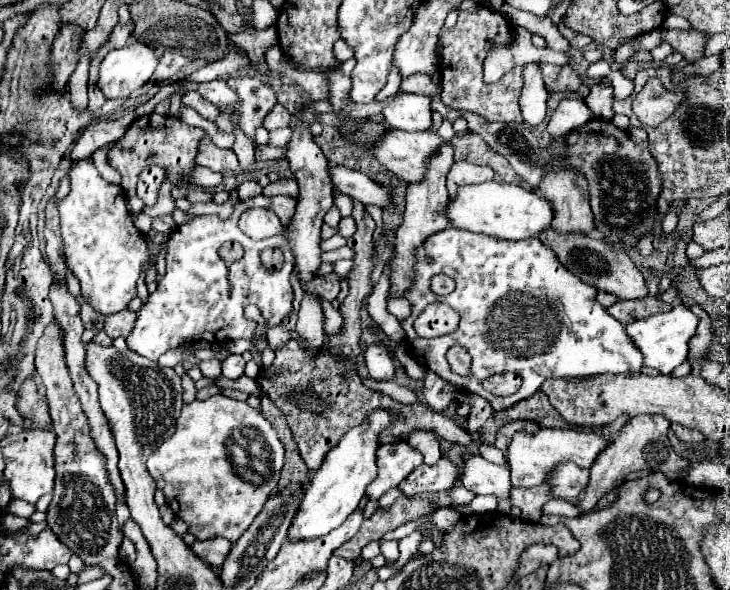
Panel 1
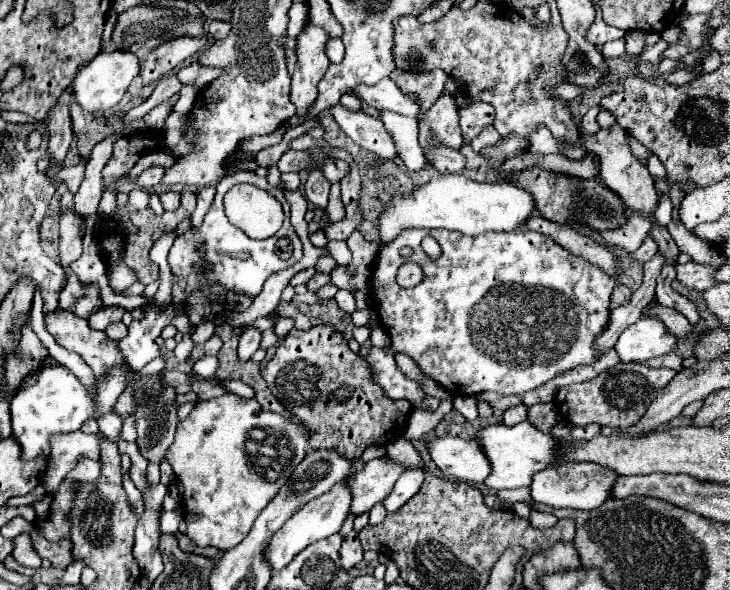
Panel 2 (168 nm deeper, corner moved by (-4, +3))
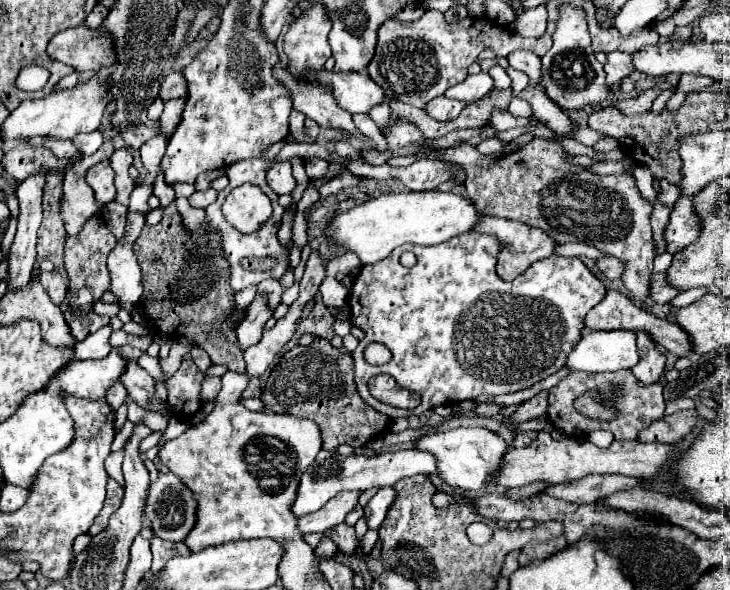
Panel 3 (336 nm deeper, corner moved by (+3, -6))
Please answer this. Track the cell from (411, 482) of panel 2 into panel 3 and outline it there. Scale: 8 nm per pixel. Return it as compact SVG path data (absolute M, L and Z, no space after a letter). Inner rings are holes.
M381 488L381 490L369 500L367 510L365 510L365 516L367 516L367 524L369 524L369 528L377 530L377 528L381 526L381 522L385 520L389 508L393 506L395 498L397 498L395 488Z

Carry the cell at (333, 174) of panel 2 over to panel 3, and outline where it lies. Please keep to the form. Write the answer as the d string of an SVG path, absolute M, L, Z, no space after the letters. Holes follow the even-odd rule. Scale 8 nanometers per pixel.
M319 158L305 160L303 166L305 166L305 172L309 178L325 178L329 172L329 164L325 160L319 160Z

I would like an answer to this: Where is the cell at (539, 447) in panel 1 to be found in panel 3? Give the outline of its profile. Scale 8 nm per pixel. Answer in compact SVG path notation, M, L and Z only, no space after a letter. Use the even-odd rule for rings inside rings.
M455 428L455 430L445 430L445 432L435 432L431 436L423 436L417 442L417 448L433 452L437 456L439 478L445 484L455 486L459 490L467 490L467 492L481 492L487 488L489 482L493 482L493 476L499 470L509 446L499 434L487 428Z

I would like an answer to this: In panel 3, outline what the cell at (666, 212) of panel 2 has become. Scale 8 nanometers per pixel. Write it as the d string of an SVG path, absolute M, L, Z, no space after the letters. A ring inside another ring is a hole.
M639 164L633 174L637 176L637 188L641 190L641 196L645 196L645 200L647 200L651 206L655 206L657 196L655 196L655 190L653 190L653 176L651 176L649 168L645 168L645 166Z

